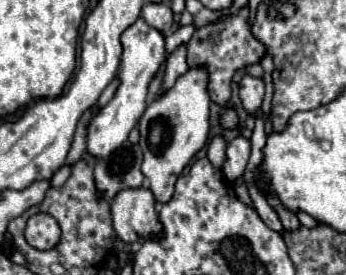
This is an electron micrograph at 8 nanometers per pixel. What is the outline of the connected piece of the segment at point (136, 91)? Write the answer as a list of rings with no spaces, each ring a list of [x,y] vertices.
[[[141,17],[123,31],[121,35],[123,55],[119,65],[119,87],[113,95],[113,99],[91,119],[89,123],[89,135],[87,135],[87,151],[95,157],[105,157],[113,153],[121,143],[127,141],[129,131],[139,123],[139,117],[145,111],[145,97],[147,87],[157,73],[161,61],[165,59],[165,39],[159,31],[153,31]]]

